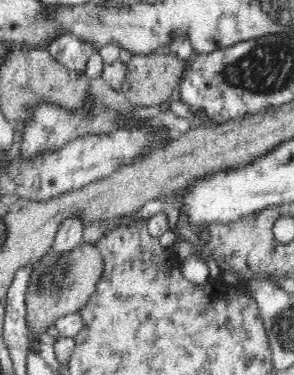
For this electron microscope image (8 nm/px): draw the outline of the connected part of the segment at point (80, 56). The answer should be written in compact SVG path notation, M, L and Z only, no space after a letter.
M61 33L57 35L45 48L51 56L71 71L85 71L85 64L91 50L79 40L77 35Z

